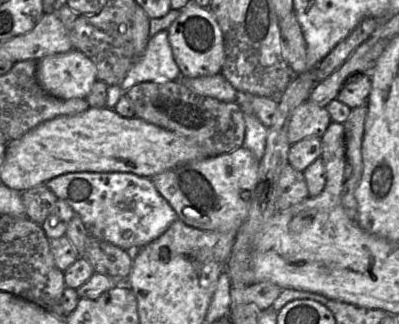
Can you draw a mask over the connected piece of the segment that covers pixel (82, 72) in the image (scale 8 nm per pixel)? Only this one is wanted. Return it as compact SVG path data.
M75 48L39 60L36 78L47 93L61 99L86 98L97 80L95 64Z

